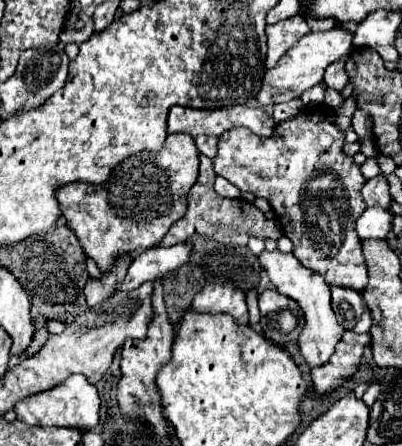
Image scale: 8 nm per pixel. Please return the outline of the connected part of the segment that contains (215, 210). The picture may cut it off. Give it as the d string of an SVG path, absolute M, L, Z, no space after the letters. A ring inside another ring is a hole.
M200 155L200 175L198 175L198 181L194 183L194 187L188 193L188 211L182 219L178 219L168 229L168 233L164 235L164 239L158 245L176 245L176 243L186 241L194 233L206 235L206 237L210 237L218 243L234 245L234 247L246 245L250 237L274 239L274 241L278 241L282 237L282 231L278 229L276 221L266 219L264 213L258 207L250 205L244 199L224 199L224 197L220 197L214 191L214 177L216 177L216 173L212 169L212 159L208 159L206 155Z

